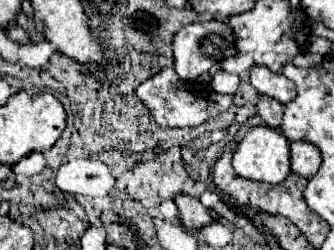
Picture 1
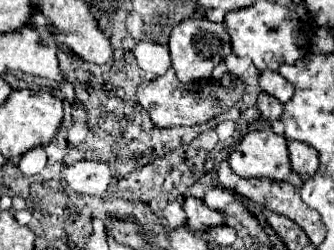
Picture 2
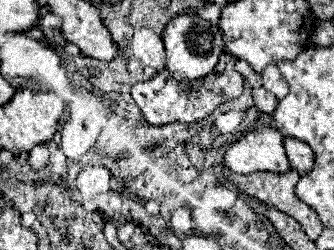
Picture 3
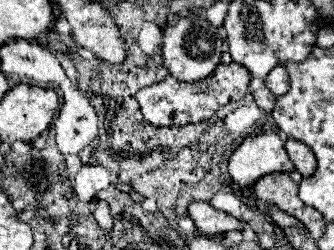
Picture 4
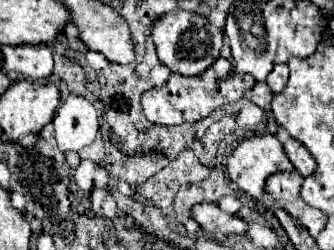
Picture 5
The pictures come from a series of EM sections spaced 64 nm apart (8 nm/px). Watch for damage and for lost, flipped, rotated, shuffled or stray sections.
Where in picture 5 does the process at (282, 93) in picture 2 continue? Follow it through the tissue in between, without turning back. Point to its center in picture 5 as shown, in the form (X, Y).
(278, 79)

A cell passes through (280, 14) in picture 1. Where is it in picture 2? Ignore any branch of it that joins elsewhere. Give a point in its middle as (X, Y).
(271, 33)

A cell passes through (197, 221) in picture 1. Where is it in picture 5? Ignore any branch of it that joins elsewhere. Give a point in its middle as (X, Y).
(213, 220)

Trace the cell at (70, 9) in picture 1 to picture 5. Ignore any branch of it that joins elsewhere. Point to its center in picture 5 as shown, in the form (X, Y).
(100, 30)

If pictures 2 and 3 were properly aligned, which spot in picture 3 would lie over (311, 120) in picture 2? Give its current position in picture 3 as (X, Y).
(308, 117)

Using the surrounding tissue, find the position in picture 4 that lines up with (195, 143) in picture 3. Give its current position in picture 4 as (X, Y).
(198, 146)

